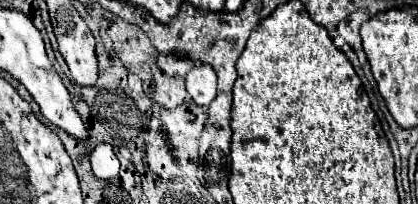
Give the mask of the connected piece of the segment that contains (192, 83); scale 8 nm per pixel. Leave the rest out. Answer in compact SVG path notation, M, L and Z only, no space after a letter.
M197 63L185 77L187 93L197 105L209 105L217 93L217 75L211 65Z

